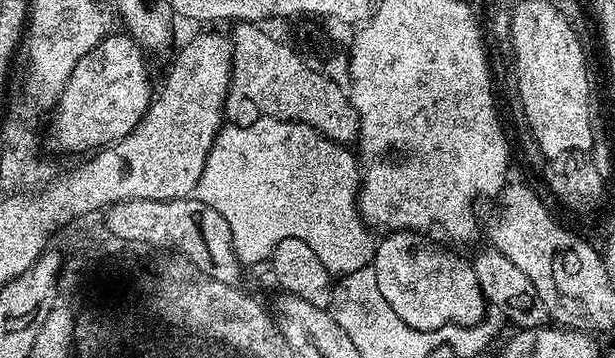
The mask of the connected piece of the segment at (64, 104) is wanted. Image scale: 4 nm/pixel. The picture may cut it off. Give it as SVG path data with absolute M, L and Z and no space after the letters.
M108 34L85 57L81 58L73 68L72 76L65 83L59 103L53 108L55 117L51 120L51 136L59 140L59 148L63 152L87 152L106 148L128 136L147 115L153 91L147 81L147 64L145 53L130 36L126 34Z

